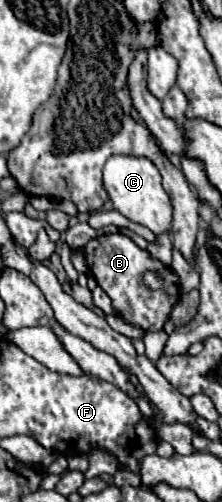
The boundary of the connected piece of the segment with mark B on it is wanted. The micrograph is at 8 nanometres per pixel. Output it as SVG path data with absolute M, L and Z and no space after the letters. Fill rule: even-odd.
M104 235L100 239L90 241L84 247L86 263L96 279L96 283L108 293L114 309L128 323L140 325L144 331L158 331L168 321L174 303L178 301L178 277L164 267L160 261L152 259L148 251L140 249L126 235ZM154 271L160 275L164 285L160 289L150 289L144 285L144 273Z

